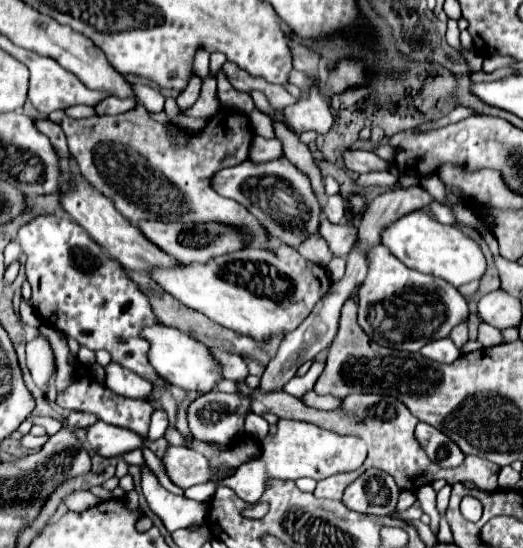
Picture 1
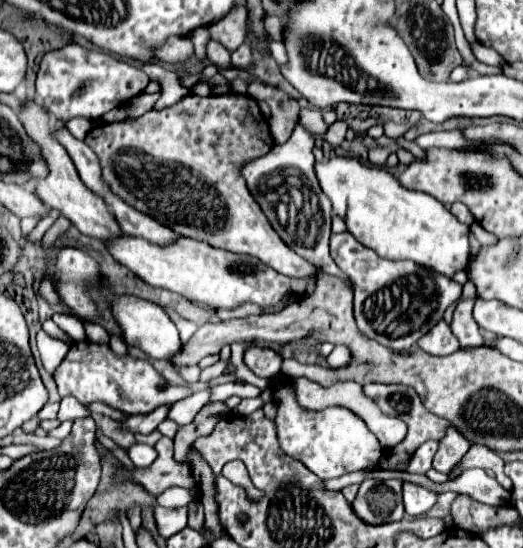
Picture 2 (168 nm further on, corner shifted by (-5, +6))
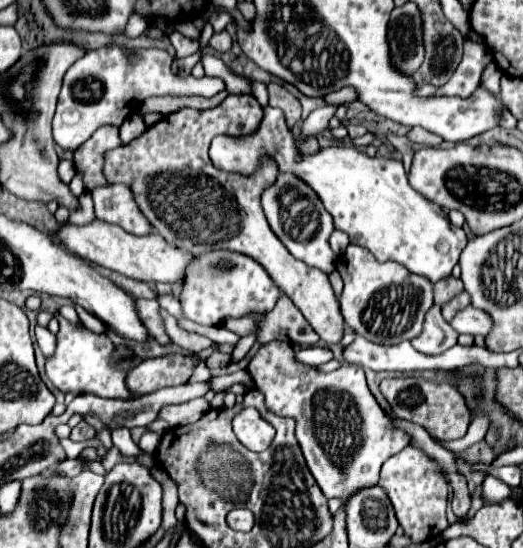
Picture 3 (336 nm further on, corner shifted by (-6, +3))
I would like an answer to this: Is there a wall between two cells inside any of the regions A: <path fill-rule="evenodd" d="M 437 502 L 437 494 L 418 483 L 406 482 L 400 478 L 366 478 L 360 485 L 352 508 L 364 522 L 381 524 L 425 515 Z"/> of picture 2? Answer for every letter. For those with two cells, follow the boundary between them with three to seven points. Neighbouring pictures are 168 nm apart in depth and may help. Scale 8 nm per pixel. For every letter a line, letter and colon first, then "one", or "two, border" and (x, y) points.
A: two, border (404, 480), (401, 490), (404, 514), (406, 516)

